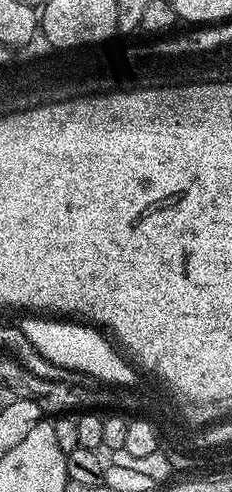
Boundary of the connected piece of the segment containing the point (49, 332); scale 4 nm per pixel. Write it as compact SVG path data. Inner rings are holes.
M26 314L16 322L16 327L23 333L25 343L37 351L40 356L69 370L69 373L80 372L90 376L96 382L106 386L118 388L131 388L138 382L137 370L127 357L111 342L105 333L90 324L74 320L63 320Z

